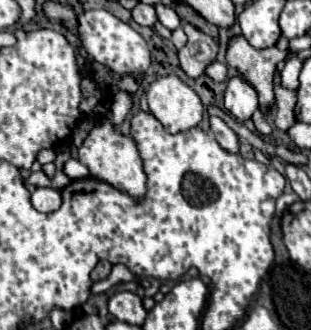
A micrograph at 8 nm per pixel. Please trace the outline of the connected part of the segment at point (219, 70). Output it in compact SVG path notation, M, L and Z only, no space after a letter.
M214 61L214 63L210 63L208 67L206 67L206 71L204 71L212 81L216 81L216 83L220 83L220 81L226 81L228 77L228 69L226 69L226 65L224 63L220 63L220 61Z

